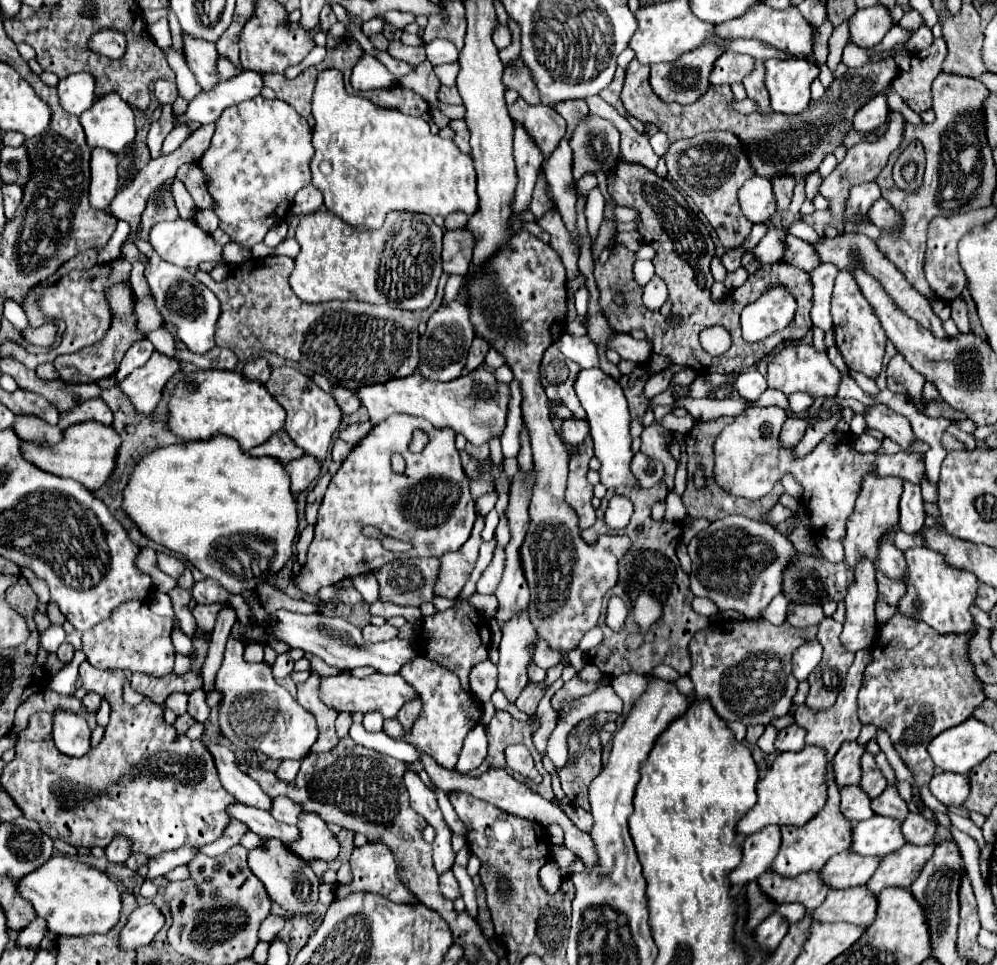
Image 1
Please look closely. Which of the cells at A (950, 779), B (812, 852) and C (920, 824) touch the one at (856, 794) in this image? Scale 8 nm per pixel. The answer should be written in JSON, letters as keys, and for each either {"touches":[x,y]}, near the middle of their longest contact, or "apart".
{"A":"apart","B":{"touches":[842,812]},"C":"apart"}

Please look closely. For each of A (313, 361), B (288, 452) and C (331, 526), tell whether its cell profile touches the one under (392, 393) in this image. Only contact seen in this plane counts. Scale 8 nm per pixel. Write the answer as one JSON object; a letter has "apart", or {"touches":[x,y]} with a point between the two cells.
{"A":{"touches":[387,380]},"B":"apart","C":{"touches":[419,417]}}

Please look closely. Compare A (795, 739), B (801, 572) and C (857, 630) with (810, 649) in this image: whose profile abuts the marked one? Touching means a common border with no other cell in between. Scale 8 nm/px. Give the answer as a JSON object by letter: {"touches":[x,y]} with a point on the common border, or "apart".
{"A":"apart","B":"apart","C":"apart"}

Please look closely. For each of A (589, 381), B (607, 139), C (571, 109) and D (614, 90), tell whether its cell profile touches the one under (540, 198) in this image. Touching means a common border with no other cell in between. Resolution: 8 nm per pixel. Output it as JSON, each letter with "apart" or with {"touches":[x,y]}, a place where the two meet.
{"A":"apart","B":"apart","C":"apart","D":"apart"}

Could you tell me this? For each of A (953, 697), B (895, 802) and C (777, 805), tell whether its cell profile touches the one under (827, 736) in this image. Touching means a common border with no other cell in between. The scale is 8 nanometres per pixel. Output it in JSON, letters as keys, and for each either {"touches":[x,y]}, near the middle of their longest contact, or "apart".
{"A":{"touches":[861,686]},"B":"apart","C":{"touches":[822,748]}}

